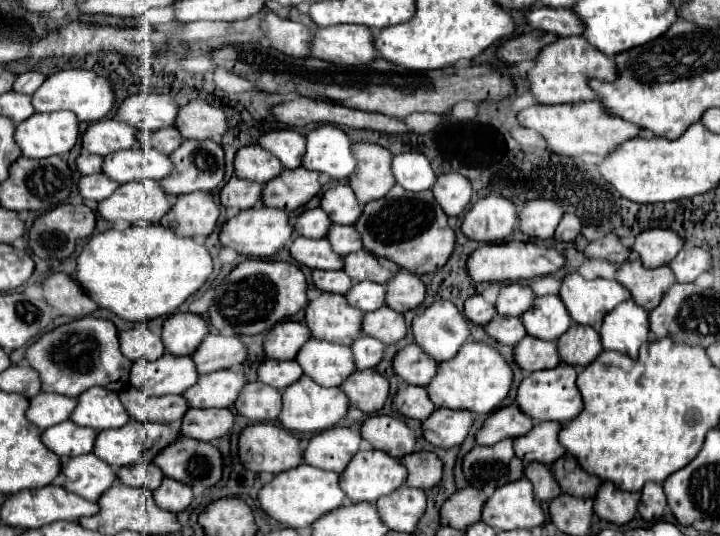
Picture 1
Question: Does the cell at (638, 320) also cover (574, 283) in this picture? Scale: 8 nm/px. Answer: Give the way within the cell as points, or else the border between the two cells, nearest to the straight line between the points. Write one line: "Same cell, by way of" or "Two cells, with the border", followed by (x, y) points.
Two cells, with the border (598, 329), (604, 320), (604, 315), (615, 309), (616, 305), (619, 305), (622, 301), (627, 301), (631, 298)

